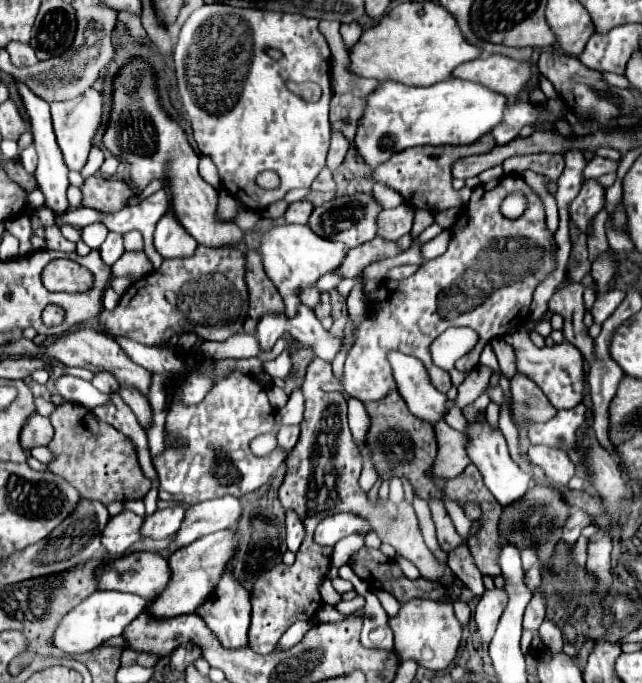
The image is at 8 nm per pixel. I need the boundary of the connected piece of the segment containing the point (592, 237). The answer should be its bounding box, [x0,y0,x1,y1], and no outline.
[587,205,609,264]

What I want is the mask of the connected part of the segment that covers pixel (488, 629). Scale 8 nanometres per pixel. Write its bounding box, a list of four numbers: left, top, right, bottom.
[475,588,507,644]

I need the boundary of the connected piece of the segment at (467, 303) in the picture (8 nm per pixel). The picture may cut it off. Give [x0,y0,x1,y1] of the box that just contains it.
[339,176,555,404]

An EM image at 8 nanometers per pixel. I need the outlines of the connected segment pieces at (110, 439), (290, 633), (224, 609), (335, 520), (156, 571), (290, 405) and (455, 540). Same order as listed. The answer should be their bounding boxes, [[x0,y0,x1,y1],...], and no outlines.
[[47,402,151,506],[275,620,311,650],[197,568,251,650],[315,512,373,546],[99,552,169,600],[277,386,305,426],[429,498,467,552]]

